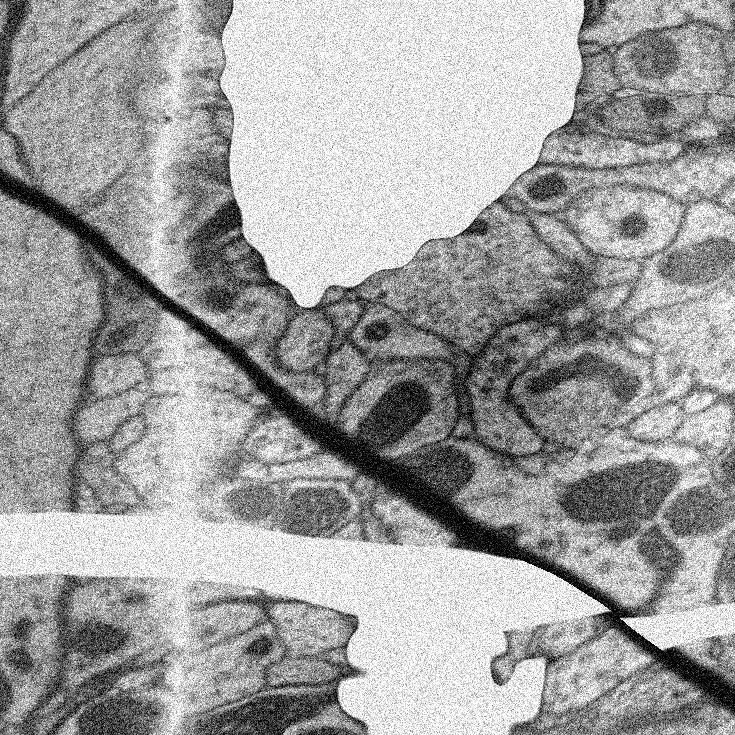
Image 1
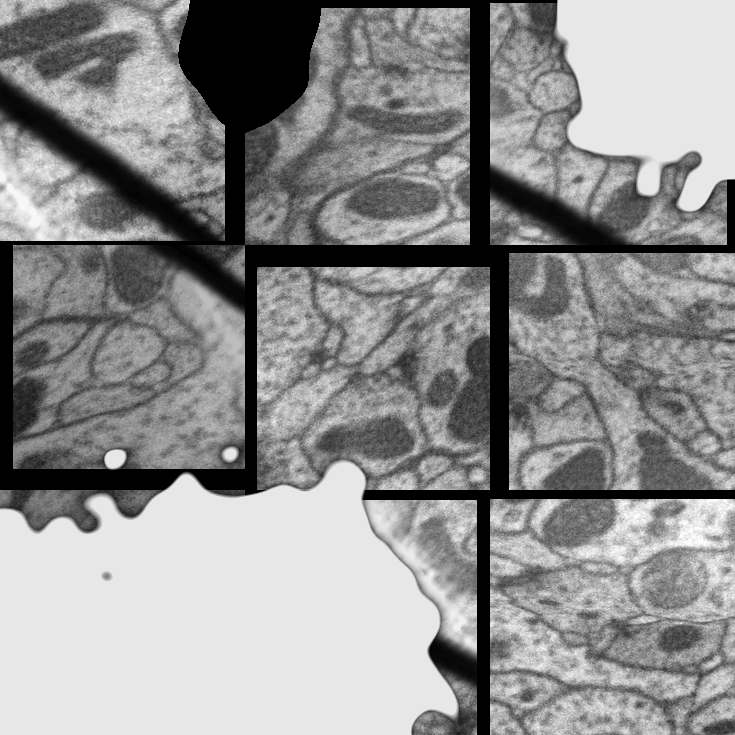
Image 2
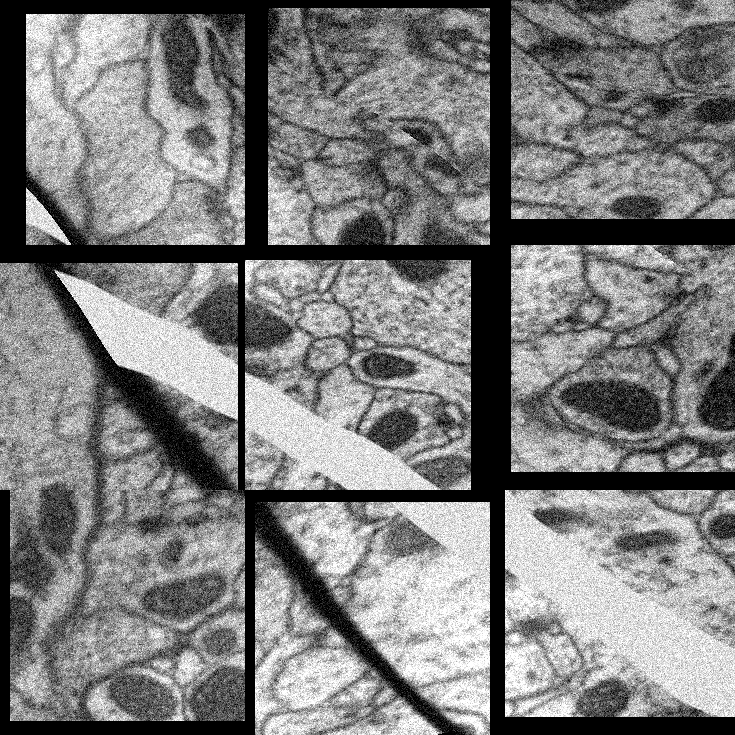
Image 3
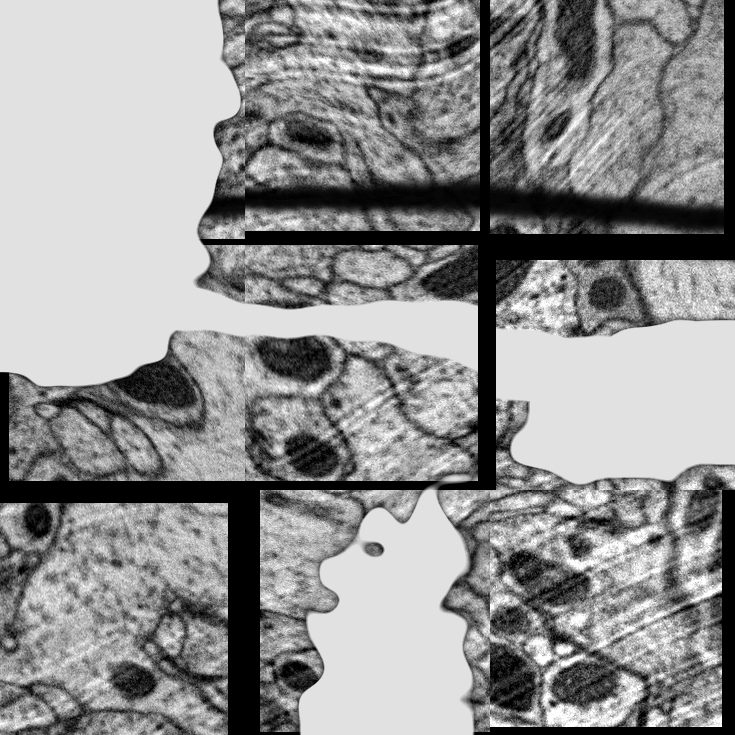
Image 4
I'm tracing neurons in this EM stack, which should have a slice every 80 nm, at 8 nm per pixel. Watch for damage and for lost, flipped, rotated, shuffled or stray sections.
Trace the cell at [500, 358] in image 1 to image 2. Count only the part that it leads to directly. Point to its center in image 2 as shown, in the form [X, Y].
[281, 465]

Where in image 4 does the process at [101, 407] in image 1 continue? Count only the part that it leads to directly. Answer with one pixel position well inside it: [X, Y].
[642, 489]

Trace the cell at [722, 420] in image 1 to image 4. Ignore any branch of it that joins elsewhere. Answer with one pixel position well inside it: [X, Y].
[87, 446]

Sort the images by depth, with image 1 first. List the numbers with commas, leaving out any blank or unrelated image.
1, 2, 3, 4

